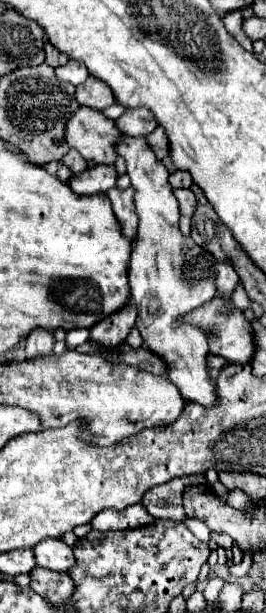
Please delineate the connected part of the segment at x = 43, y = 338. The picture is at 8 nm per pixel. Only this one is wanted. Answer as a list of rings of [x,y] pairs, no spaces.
[[[33,331],[31,337],[27,337],[27,345],[25,345],[25,357],[33,359],[39,355],[47,355],[53,349],[53,333],[49,331]]]

